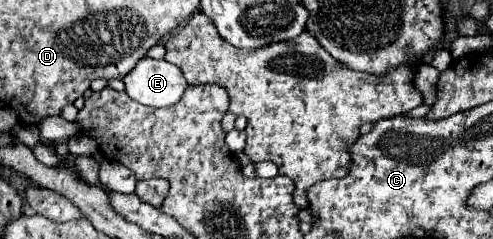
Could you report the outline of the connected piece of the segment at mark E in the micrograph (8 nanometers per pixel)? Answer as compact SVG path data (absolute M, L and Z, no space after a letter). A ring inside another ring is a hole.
M148 57L140 59L122 81L130 99L152 109L176 105L188 87L180 67Z

